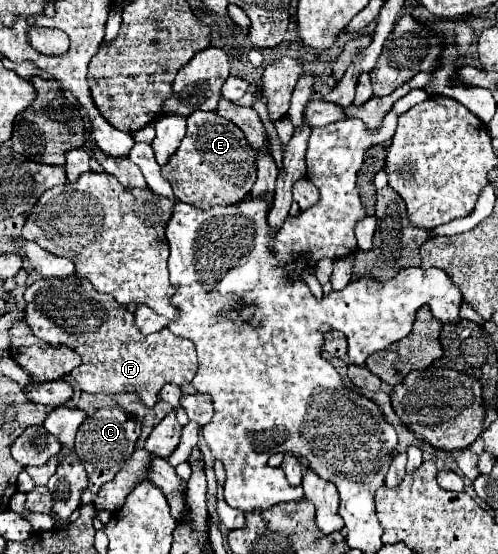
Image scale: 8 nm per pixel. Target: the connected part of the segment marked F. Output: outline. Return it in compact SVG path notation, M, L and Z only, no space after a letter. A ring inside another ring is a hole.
M76 275L64 279L40 279L26 287L24 293L26 303L26 323L32 327L34 335L42 341L50 341L50 345L70 345L80 357L82 365L70 373L70 381L74 387L86 393L122 393L134 391L140 395L144 405L154 405L158 391L166 383L186 385L196 375L196 349L190 339L178 337L168 329L162 329L152 335L140 333L134 325L134 313L126 309L126 305L116 303L114 297L106 293L98 293L90 281L80 279Z

